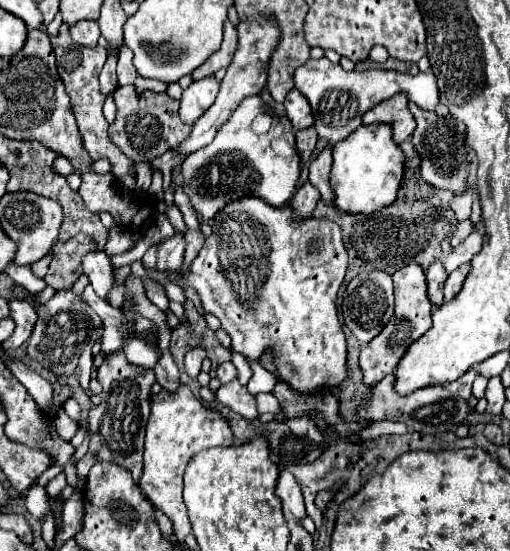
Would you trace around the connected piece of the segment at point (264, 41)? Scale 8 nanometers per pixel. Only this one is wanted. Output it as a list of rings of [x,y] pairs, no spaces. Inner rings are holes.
[[[254,19],[254,21],[240,21],[238,25],[238,49],[236,55],[226,71],[226,77],[220,85],[220,93],[216,97],[216,101],[210,105],[208,111],[204,111],[204,115],[194,123],[188,139],[184,139],[174,153],[178,155],[190,155],[194,151],[198,151],[200,147],[208,145],[216,131],[230,119],[230,115],[236,111],[236,107],[240,105],[240,101],[252,93],[258,93],[264,85],[266,85],[266,67],[268,67],[268,57],[272,53],[272,49],[276,49],[278,45],[278,27],[274,25],[272,19]]]

